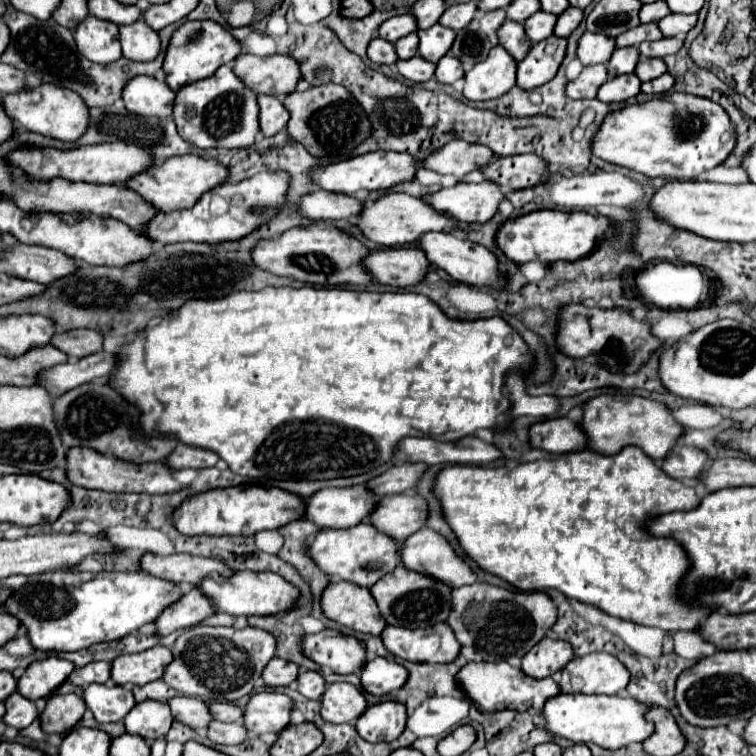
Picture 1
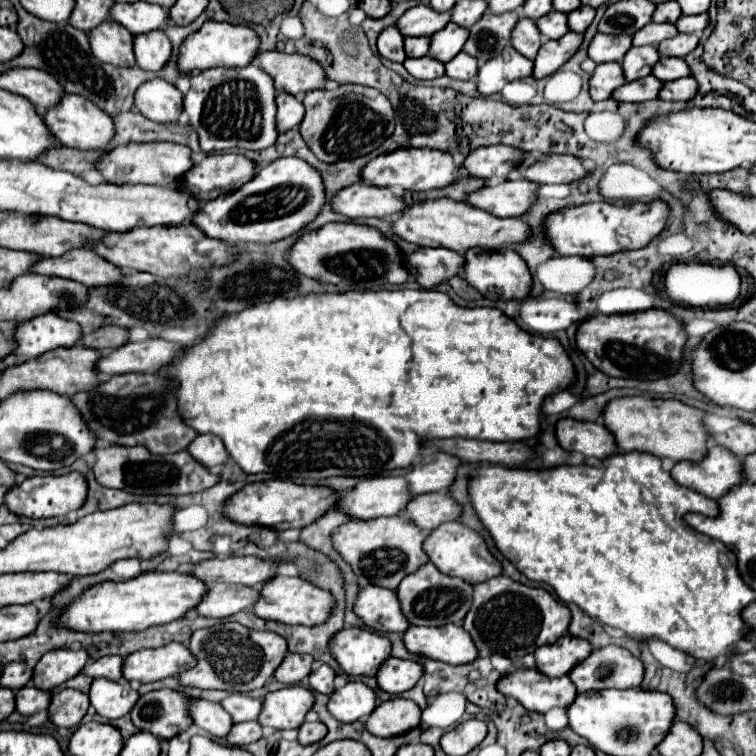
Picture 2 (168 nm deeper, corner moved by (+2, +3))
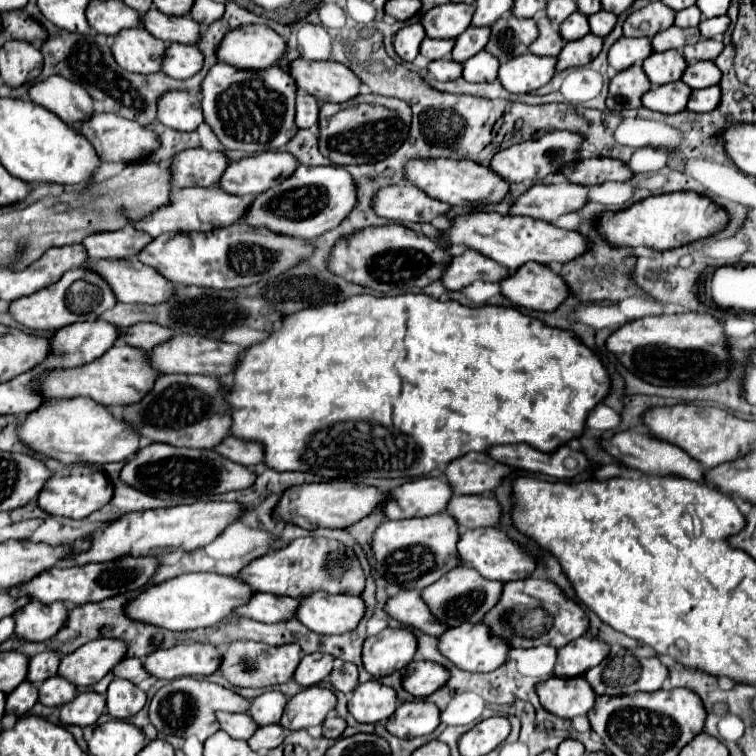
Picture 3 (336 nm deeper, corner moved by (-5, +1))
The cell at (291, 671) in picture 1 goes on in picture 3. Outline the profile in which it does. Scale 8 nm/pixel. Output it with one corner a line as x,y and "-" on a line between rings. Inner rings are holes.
321,652
307,654
301,658
301,662
293,674
293,680
305,688
315,686
325,676
329,676
329,672
333,670
333,662
335,662
335,658
329,654
321,654

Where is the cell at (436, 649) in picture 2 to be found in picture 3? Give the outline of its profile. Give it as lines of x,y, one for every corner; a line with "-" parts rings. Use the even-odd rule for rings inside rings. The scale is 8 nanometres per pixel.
479,622
479,624
463,624
463,626
449,628
447,632
443,632
437,638
437,650
461,670
467,670
467,672
491,672
491,670
499,668
507,660
509,646
503,640
499,640
497,636
491,636
487,626

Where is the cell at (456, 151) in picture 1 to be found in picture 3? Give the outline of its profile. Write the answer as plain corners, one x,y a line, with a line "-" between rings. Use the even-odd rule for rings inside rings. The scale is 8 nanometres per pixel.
555,130
551,134
545,134
539,140
529,140
529,142
521,142
511,148
499,150
491,160
491,170
507,182
539,182
547,174
559,172
563,164
573,162
577,158
579,142
581,142
579,134
571,134
567,130

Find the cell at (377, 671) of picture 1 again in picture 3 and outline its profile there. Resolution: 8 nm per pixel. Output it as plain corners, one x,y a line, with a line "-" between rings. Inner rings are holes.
413,660
407,666
407,672
403,674
401,684
409,694
413,694
417,698
425,698
425,696
433,694
435,690
439,690
447,682
447,678
449,678
449,672
441,664

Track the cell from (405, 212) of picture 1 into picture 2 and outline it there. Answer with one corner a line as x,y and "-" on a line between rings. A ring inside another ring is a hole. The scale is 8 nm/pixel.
450,198
424,200
420,204
408,206
404,210
404,216
394,220
392,226
400,238
412,244
430,246
430,248
448,248
460,254
464,254
470,248
498,252
498,250
510,248
512,244
524,244
532,236
530,226
520,218
498,218
486,210
480,210
466,202
450,200

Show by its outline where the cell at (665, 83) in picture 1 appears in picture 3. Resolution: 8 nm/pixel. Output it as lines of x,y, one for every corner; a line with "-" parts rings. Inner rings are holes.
709,86
701,90
693,90
691,98
687,102
687,110
691,112
711,112
717,108
721,100
721,90
719,86

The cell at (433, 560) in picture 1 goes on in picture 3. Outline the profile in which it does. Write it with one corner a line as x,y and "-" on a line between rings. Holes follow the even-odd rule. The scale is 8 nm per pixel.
475,528
475,530
461,532
459,542
457,542
457,554
459,554
461,564
471,566
487,580
497,580
497,582
521,580
521,578
527,578
535,570
533,558
521,552
517,542
509,540
499,528

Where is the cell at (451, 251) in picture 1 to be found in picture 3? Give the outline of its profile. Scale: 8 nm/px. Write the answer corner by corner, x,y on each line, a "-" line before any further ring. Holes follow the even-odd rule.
527,262
499,282
501,294
515,306
529,310
555,310
567,296
565,282
549,266

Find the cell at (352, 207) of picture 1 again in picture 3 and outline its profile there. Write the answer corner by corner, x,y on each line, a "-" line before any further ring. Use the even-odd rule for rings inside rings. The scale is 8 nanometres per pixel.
411,184
383,186
373,194
373,212
393,222
431,222
449,210
449,204
429,198

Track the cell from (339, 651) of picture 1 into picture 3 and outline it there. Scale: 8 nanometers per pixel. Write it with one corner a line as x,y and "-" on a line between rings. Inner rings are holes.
385,628
363,642
363,666
379,678
399,672
413,660
417,640
407,628

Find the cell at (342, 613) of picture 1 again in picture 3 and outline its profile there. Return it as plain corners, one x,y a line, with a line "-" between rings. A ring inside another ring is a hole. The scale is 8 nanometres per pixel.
401,590
395,596
387,598
383,610
389,618
395,618
403,626
417,628
429,636
439,636
447,630
445,624
435,622
433,614
429,612
429,608
423,604
419,592
415,592
415,590
407,590
407,592

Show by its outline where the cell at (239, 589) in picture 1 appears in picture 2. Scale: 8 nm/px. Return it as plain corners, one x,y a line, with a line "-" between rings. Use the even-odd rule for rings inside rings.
276,576
272,580
268,580
260,592
260,600
256,602
254,606
254,612
260,616
260,618
266,618
266,620
276,620
276,622
282,622
282,624
302,624
302,626
318,626
322,622
328,620
328,616
332,614
332,608
334,608
336,600
334,596
324,590
324,588
318,588
316,584
296,576
296,578
290,578
290,576

